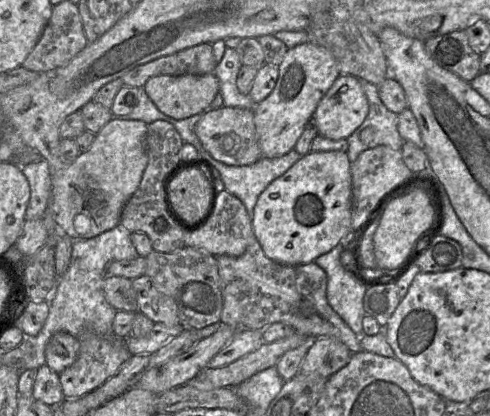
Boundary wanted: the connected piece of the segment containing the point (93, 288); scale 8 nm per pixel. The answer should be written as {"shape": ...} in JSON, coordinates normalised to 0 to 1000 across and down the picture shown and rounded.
{"shape":[[[241,538],[190,572],[149,579],[143,635],[133,656],[118,666],[114,702],[90,721],[100,728],[98,762],[76,808],[55,810],[67,829],[67,856],[55,873],[55,887],[78,887],[94,875],[92,832],[114,798],[133,796],[157,813],[165,796],[182,791],[218,815],[241,810],[233,805],[229,791],[239,745],[214,719],[210,678],[227,630],[273,623],[284,615],[265,565],[263,553]]]}

